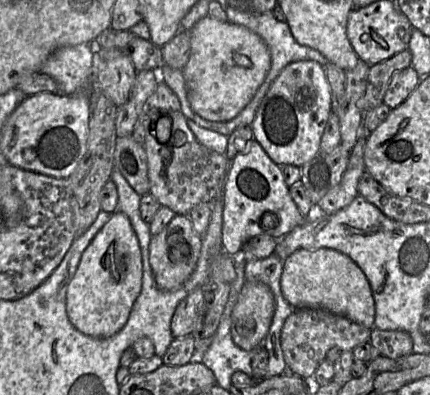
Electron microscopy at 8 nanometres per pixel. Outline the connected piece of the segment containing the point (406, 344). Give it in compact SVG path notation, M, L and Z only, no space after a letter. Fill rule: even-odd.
M371 329L369 342L375 355L398 358L413 353L413 341L409 333L401 330Z

